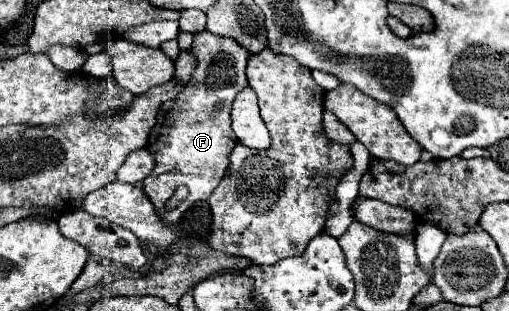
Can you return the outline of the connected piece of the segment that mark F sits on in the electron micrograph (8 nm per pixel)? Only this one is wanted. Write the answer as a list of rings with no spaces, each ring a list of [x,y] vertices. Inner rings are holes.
[[[201,31],[193,35],[191,53],[197,59],[193,75],[175,99],[165,101],[159,107],[157,123],[147,143],[147,151],[155,159],[155,167],[151,175],[143,179],[143,191],[167,223],[177,223],[195,201],[209,199],[211,191],[219,185],[219,179],[227,171],[229,153],[237,143],[231,129],[231,105],[235,95],[247,87],[245,67],[249,55],[235,39]],[[179,185],[189,189],[187,199],[175,209],[165,209]]]

